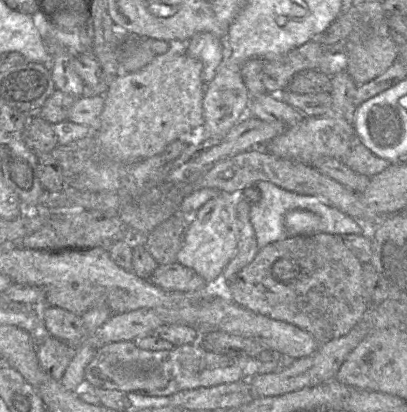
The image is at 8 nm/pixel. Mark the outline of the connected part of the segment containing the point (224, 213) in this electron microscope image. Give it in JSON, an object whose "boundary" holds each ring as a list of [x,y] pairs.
{"boundary":[[[220,192],[190,217],[183,233],[182,247],[177,253],[176,263],[193,269],[210,287],[215,287],[225,266],[236,252],[240,230],[235,195]]]}

